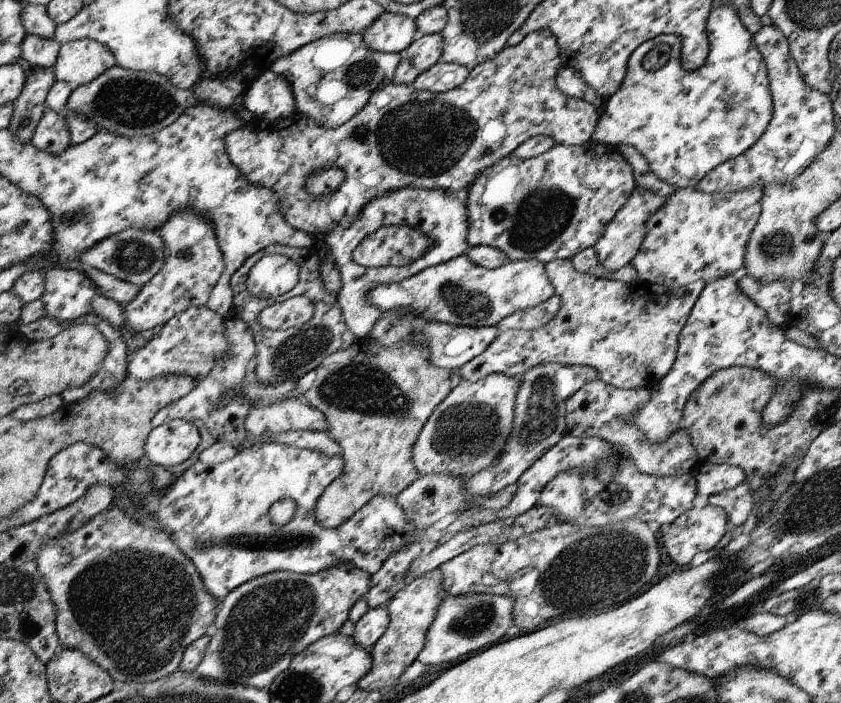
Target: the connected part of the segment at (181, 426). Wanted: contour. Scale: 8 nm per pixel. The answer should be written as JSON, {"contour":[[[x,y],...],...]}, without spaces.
{"contour":[[[174,419],[151,430],[145,454],[156,466],[178,466],[200,444],[200,432],[196,424],[186,419]]]}

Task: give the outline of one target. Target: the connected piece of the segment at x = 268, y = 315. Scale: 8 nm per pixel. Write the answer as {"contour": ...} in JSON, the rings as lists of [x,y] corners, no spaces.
{"contour":[[[306,295],[292,297],[261,310],[257,322],[270,330],[300,326],[316,315],[316,306]]]}

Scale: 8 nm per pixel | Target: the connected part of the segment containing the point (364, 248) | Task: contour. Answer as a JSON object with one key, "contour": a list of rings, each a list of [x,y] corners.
{"contour":[[[392,225],[372,233],[355,252],[356,262],[365,267],[411,265],[427,252],[433,240],[408,225]]]}

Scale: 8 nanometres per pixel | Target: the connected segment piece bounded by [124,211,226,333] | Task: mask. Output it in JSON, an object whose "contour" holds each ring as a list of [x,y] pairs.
{"contour":[[[193,211],[176,213],[156,231],[164,238],[165,266],[156,277],[141,287],[129,305],[124,305],[127,325],[136,333],[164,326],[179,313],[206,305],[226,272],[226,260],[215,228],[201,215]]]}

